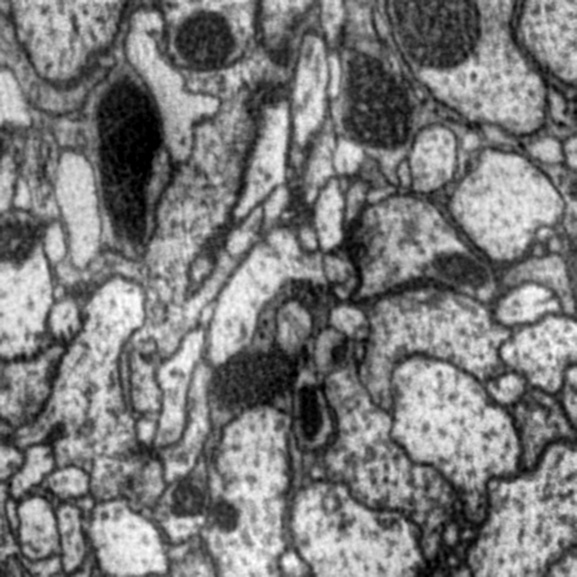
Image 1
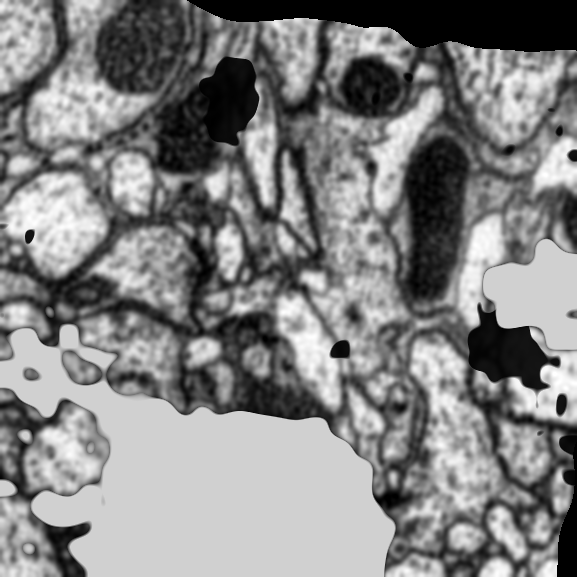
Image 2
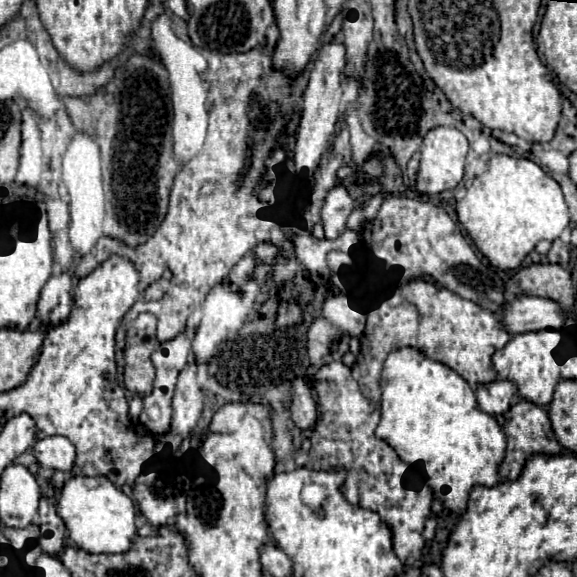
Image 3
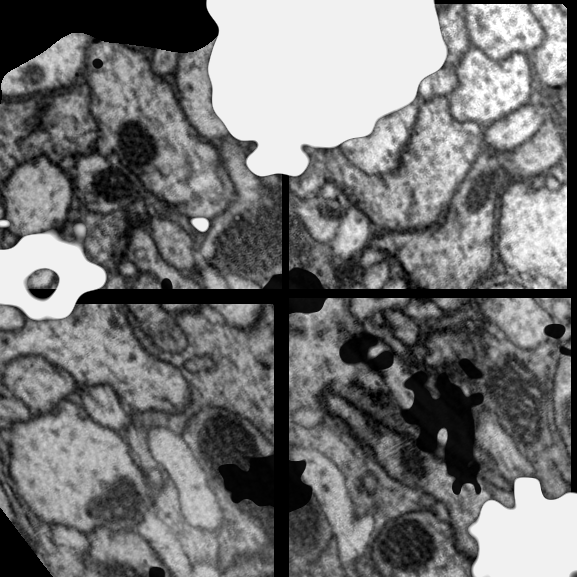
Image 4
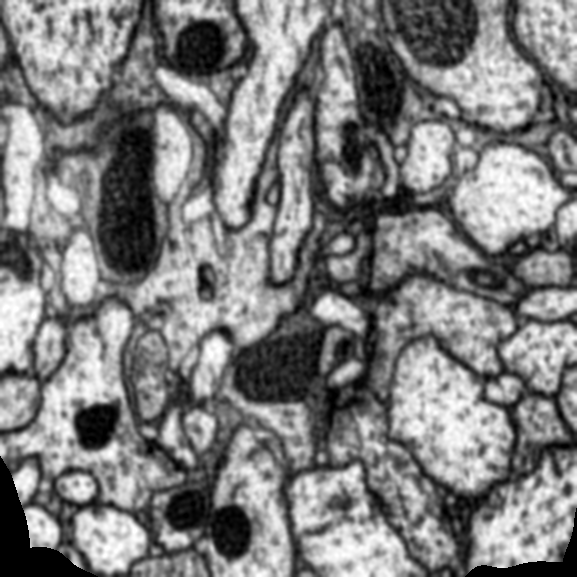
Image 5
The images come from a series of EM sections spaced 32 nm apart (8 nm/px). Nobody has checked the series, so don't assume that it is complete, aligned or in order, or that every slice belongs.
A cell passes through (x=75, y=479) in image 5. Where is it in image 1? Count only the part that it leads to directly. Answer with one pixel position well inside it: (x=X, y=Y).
(x=70, y=483)

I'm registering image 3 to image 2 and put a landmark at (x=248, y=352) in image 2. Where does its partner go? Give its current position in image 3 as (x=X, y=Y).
(x=300, y=307)

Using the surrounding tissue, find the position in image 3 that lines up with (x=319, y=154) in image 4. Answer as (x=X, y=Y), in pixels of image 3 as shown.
(x=359, y=397)

